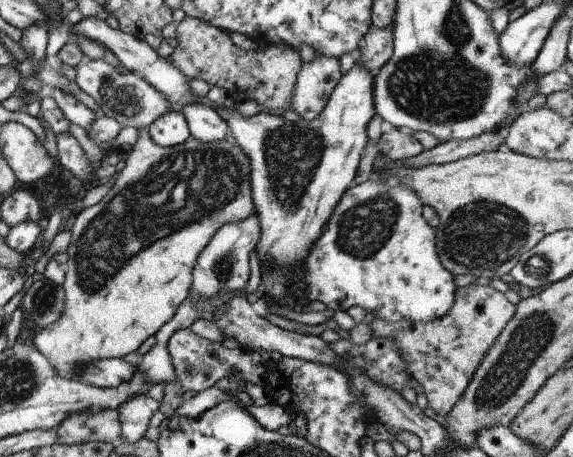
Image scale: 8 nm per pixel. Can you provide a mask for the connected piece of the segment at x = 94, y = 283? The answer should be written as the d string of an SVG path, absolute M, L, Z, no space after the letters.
M137 128L137 142L132 147L123 151L123 158L120 162L118 170L111 180L111 188L109 192L90 208L83 209L73 220L71 226L71 240L67 246L65 253L68 255L67 262L63 265L64 280L63 288L63 310L61 316L47 328L37 330L33 336L32 344L35 349L43 355L49 366L55 370L57 376L61 378L74 378L79 376L79 368L87 362L93 360L107 360L111 358L123 358L124 355L134 352L149 336L157 333L157 330L171 316L175 314L175 310L181 305L181 302L187 297L189 284L191 283L191 270L194 266L197 254L205 248L213 234L227 222L239 222L245 220L247 216L254 214L254 205L250 196L249 182L249 162L247 156L243 154L243 150L239 146L221 140L221 142L209 142L203 144L195 140L195 138L187 138L185 142L177 144L173 147L159 147L155 142L151 141L148 134L148 128Z

